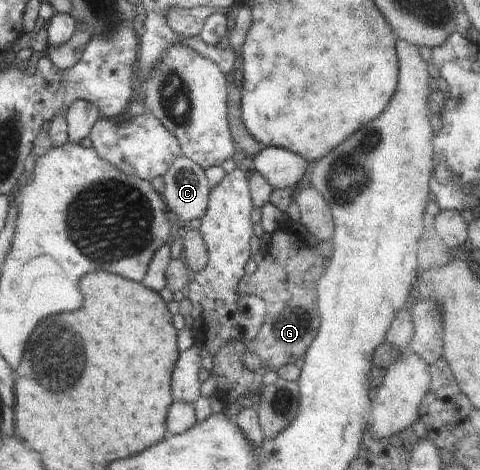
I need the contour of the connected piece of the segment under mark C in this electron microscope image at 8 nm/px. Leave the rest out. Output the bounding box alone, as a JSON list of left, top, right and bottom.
[164,156,213,227]

